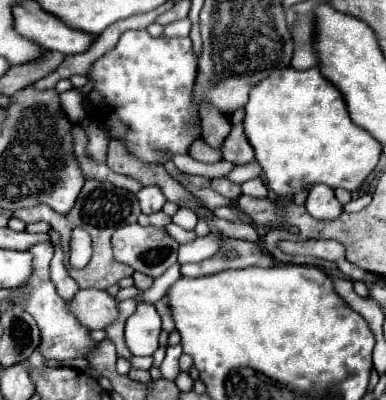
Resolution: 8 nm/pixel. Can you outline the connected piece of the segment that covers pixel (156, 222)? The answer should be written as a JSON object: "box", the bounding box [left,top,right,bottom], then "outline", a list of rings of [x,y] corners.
{"box":[139,212,171,226],"outline":[[[155,212],[155,214],[141,214],[139,216],[139,224],[141,226],[167,226],[171,222],[171,216],[167,216],[165,212]]]}

